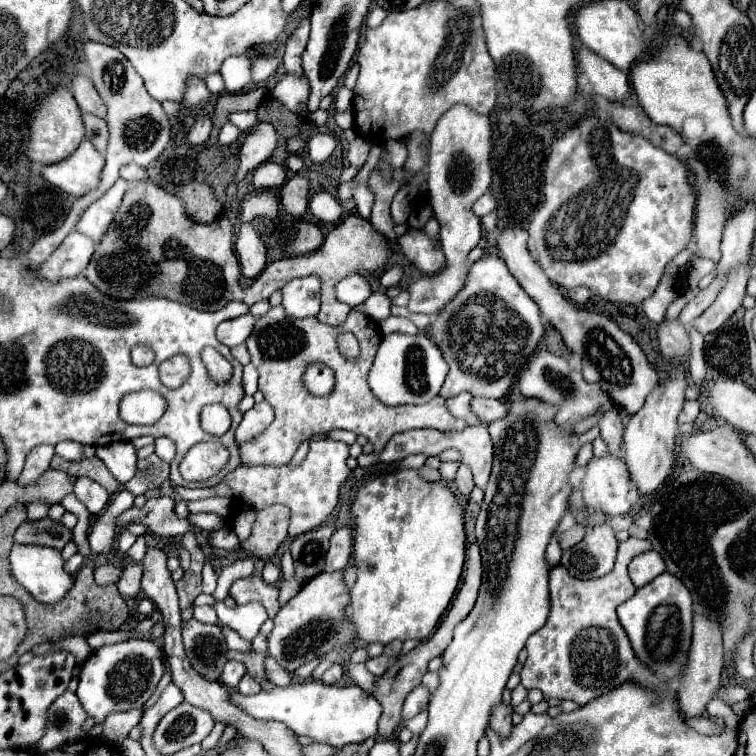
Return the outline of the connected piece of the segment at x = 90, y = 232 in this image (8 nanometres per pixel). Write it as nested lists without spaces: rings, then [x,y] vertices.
[[[118,178],[116,184],[102,198],[98,198],[92,206],[88,206],[88,210],[82,214],[80,222],[76,224],[76,230],[98,242],[100,236],[104,236],[104,232],[108,230],[108,224],[112,224],[112,216],[116,214],[116,208],[120,206],[126,188],[128,182]]]

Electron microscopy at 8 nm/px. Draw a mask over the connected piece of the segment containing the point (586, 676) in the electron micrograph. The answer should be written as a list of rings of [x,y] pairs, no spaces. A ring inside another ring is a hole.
[[[630,536],[618,546],[614,570],[596,580],[576,580],[566,572],[564,566],[556,566],[550,570],[550,614],[546,624],[526,642],[528,660],[524,662],[524,668],[520,672],[524,688],[538,688],[546,700],[574,700],[584,706],[600,694],[622,686],[624,682],[634,682],[650,692],[656,692],[660,698],[670,696],[678,700],[678,692],[670,684],[654,676],[636,660],[628,644],[628,636],[616,616],[616,608],[632,598],[636,592],[636,586],[628,576],[628,564],[634,556],[648,548],[648,540]]]

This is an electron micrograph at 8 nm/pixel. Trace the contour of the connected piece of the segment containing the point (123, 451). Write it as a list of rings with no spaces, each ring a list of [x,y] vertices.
[[[114,442],[110,446],[99,446],[96,456],[101,457],[120,484],[126,484],[128,480],[132,480],[132,476],[136,472],[136,450],[134,450],[132,442],[128,442],[128,444]]]

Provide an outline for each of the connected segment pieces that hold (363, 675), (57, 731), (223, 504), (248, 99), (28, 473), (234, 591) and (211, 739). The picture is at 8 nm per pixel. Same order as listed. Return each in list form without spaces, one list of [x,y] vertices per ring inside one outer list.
[[[348,664],[346,668],[352,674],[356,686],[360,686],[362,690],[366,690],[368,694],[374,694],[374,690],[376,690],[376,676],[370,674],[364,664]]]
[[[64,692],[48,708],[48,728],[42,740],[36,744],[38,752],[50,752],[58,746],[78,742],[84,724],[84,708],[74,692]]]
[[[206,498],[206,500],[188,502],[188,510],[192,512],[213,512],[223,518],[230,514],[231,507],[232,500],[228,498]]]
[[[262,86],[252,88],[244,94],[222,94],[214,106],[212,114],[213,129],[210,140],[206,144],[217,143],[219,131],[226,124],[228,114],[232,114],[232,112],[252,112],[260,106],[264,96],[266,96],[266,90]]]
[[[39,445],[33,448],[19,476],[18,484],[24,486],[37,480],[39,476],[49,469],[54,452],[54,446],[51,445]]]
[[[258,574],[246,582],[246,578],[240,578],[232,584],[230,596],[236,600],[236,604],[248,604],[258,602],[268,610],[268,616],[274,618],[278,612],[278,588],[274,584],[266,584]]]
[[[215,722],[215,726],[212,732],[201,743],[202,749],[204,751],[207,751],[214,748],[217,745],[220,737],[222,736],[224,729],[224,724],[222,724],[221,722]]]

